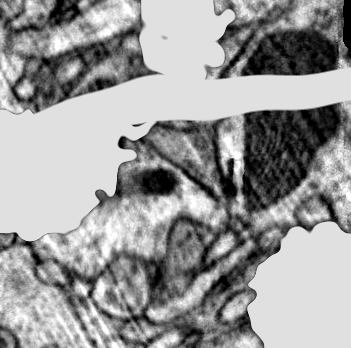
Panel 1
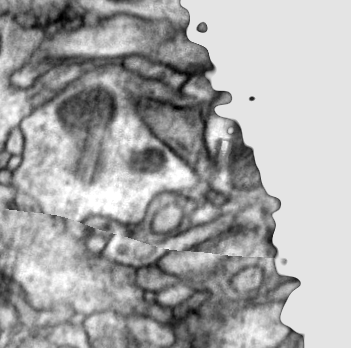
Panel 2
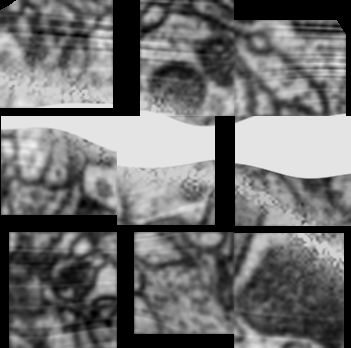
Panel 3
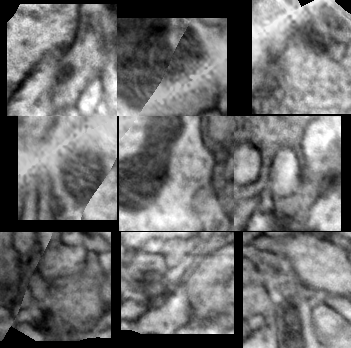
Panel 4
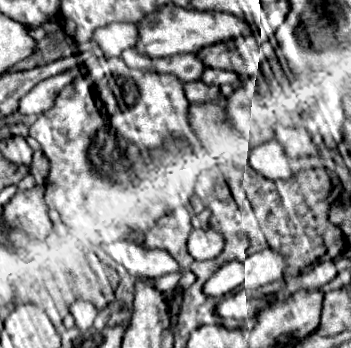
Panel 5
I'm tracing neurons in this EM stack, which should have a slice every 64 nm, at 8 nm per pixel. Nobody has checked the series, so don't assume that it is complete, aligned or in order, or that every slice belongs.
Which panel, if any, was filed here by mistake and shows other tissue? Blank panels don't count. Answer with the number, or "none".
none

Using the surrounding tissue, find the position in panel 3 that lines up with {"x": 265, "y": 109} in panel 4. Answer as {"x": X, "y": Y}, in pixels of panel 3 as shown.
{"x": 202, "y": 266}

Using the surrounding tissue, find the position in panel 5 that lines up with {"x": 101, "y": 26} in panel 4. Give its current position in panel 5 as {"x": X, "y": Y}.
{"x": 283, "y": 22}

